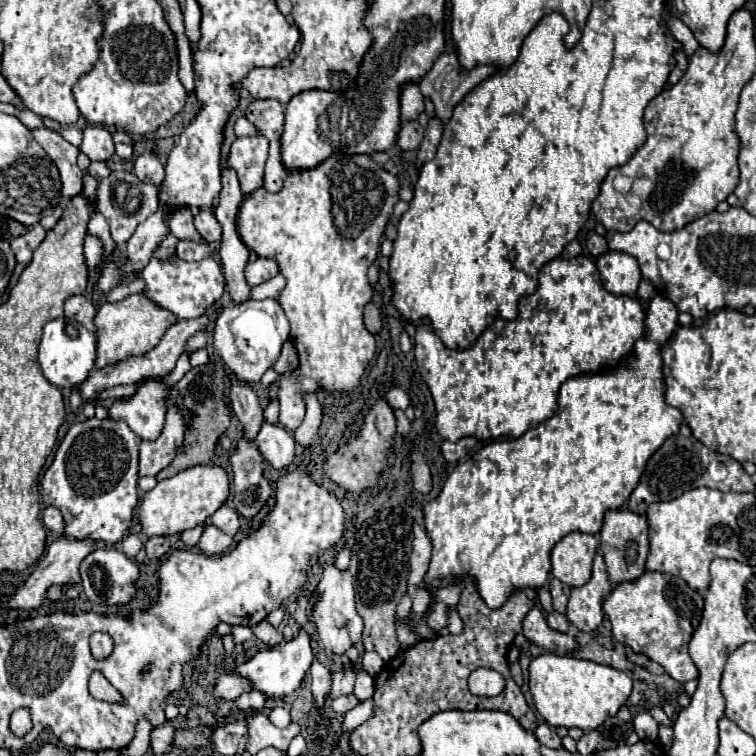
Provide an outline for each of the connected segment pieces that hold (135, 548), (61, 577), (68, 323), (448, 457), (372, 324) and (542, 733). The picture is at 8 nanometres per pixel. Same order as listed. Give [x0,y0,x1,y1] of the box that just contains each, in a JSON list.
[[123,535,143,557],[10,535,96,609],[38,317,96,387],[440,436,478,464],[364,303,382,333],[534,723,562,749]]

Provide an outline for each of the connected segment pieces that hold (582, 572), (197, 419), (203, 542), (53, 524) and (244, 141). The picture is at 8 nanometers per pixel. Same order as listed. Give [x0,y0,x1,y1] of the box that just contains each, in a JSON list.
[[552,533,598,587],[156,355,230,481],[198,523,232,555],[42,507,64,534],[226,135,268,195]]

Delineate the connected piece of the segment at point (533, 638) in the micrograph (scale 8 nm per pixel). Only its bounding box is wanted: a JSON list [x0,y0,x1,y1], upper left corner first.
[522,607,578,653]

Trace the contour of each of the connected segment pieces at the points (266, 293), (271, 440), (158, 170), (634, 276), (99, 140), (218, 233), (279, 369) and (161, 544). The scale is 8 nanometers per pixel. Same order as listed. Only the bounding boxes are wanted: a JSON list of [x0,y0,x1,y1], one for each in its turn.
[[250,273,286,299],[256,421,294,471],[134,149,164,187],[596,251,642,295],[80,125,114,161],[194,209,222,243],[272,340,299,374],[144,537,170,559]]

